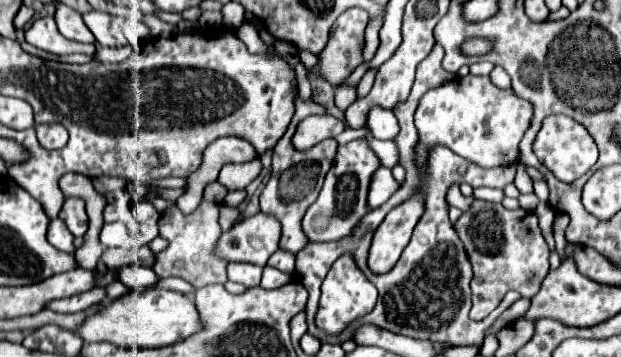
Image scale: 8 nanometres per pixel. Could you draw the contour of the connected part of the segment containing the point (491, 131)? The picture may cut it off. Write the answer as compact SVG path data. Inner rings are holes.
M467 74L465 78L455 78L453 82L447 82L435 90L429 90L417 106L415 126L419 130L420 141L415 150L416 162L427 164L428 150L433 147L433 144L441 144L469 162L479 164L481 168L511 166L519 160L519 142L523 134L529 130L531 120L533 120L533 104L517 96L511 88L507 90L497 88L489 76Z

